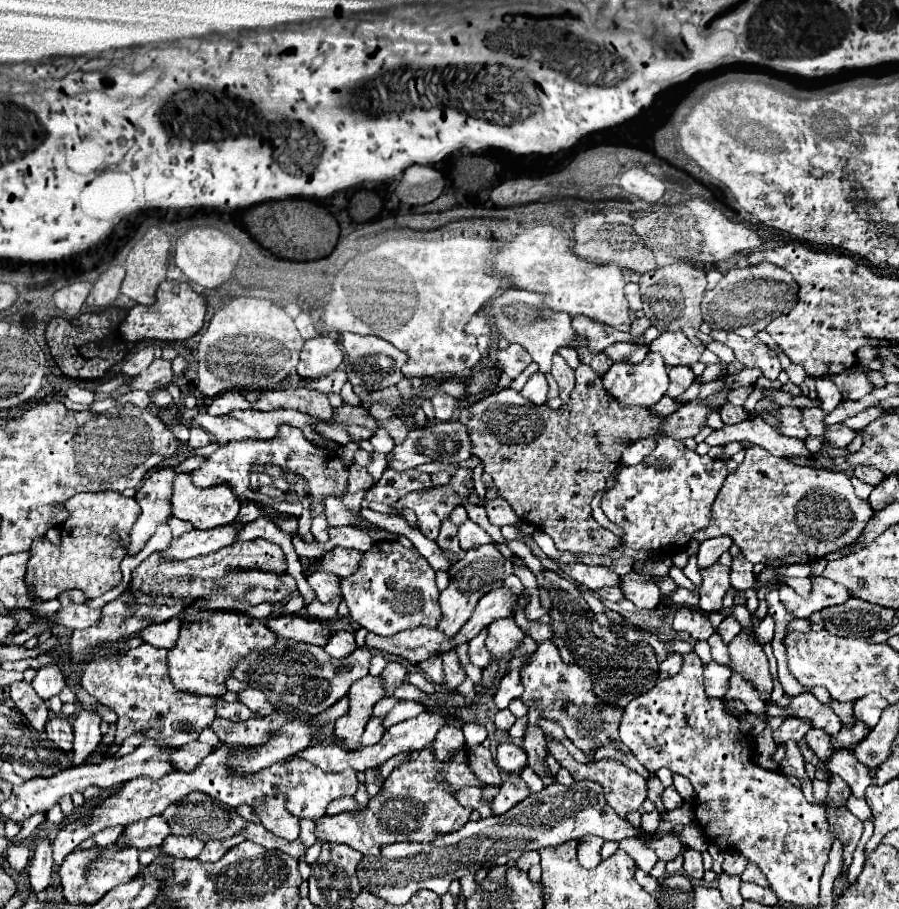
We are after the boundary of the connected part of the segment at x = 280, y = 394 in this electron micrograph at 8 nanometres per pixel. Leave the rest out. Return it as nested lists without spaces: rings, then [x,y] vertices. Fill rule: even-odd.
[[[280,389],[280,391],[260,391],[258,399],[250,405],[256,411],[274,409],[296,409],[314,417],[332,417],[332,407],[324,393],[310,389]]]

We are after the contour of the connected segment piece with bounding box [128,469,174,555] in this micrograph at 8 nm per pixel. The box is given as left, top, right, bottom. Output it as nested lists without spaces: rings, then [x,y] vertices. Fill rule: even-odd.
[[[160,469],[144,479],[144,485],[136,493],[136,501],[142,507],[142,513],[132,529],[132,541],[128,547],[128,555],[136,555],[144,549],[146,541],[154,535],[160,523],[166,523],[172,517],[172,469]]]

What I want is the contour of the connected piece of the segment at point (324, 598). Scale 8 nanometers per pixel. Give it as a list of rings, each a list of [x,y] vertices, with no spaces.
[[[314,571],[308,577],[308,583],[310,583],[316,599],[322,603],[328,603],[332,597],[340,595],[340,579],[326,571]]]

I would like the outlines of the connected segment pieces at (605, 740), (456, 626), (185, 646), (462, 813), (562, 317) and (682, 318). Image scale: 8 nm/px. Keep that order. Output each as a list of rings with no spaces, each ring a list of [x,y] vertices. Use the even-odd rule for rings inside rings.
[[[544,641],[538,645],[536,653],[530,655],[530,663],[522,667],[520,675],[522,675],[522,685],[524,685],[524,695],[520,697],[522,703],[528,709],[536,707],[542,719],[550,719],[562,725],[566,737],[580,751],[590,753],[602,745],[618,741],[618,727],[622,723],[624,711],[618,711],[618,707],[600,703],[600,699],[592,691],[594,681],[590,679],[590,675],[576,663],[572,665],[564,663],[558,649],[552,645],[552,641]],[[566,703],[568,707],[564,709]]]
[[[468,551],[462,561],[458,561],[454,567],[450,567],[450,585],[440,593],[440,607],[442,607],[442,619],[436,625],[444,635],[456,635],[474,613],[476,603],[480,597],[484,597],[488,591],[502,587],[504,579],[512,575],[512,563],[510,559],[478,559],[478,551]]]
[[[216,611],[204,623],[182,625],[176,647],[168,651],[170,679],[182,691],[218,697],[220,693],[226,693],[224,681],[230,677],[238,659],[248,655],[252,649],[270,649],[274,643],[274,631],[270,631],[260,619],[244,613]]]
[[[428,743],[422,751],[410,755],[408,761],[400,763],[392,771],[380,793],[366,805],[368,811],[364,815],[352,817],[348,813],[340,813],[324,815],[322,819],[318,819],[316,839],[324,843],[350,845],[362,855],[380,855],[380,845],[396,841],[430,843],[434,837],[456,831],[468,821],[472,807],[460,805],[452,793],[472,785],[481,787],[485,784],[468,767],[466,749],[454,751],[454,755],[450,755],[450,759],[442,763],[436,759],[432,743]]]
[[[506,289],[500,295],[492,297],[490,305],[488,305],[488,323],[494,325],[496,333],[500,337],[504,337],[506,341],[518,343],[524,349],[528,349],[532,359],[540,365],[542,373],[550,373],[552,355],[560,347],[586,345],[586,339],[576,335],[576,331],[572,329],[570,321],[572,321],[572,317],[566,315],[566,313],[556,313],[556,311],[544,309],[542,295],[530,293],[530,291],[522,291],[522,289]]]
[[[672,263],[668,267],[660,267],[640,275],[640,295],[644,303],[644,313],[650,323],[660,331],[682,331],[688,339],[694,341],[700,325],[700,301],[706,291],[706,273],[688,265],[688,263]]]

